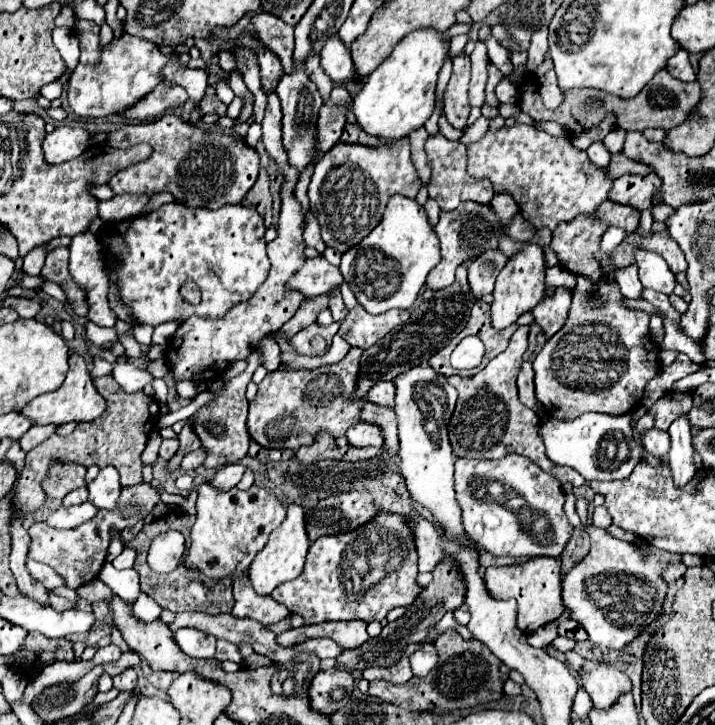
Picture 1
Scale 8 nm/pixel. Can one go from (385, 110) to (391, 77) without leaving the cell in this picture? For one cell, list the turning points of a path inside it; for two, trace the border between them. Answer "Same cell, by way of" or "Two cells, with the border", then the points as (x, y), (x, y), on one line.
Same cell, by way of (389, 94)

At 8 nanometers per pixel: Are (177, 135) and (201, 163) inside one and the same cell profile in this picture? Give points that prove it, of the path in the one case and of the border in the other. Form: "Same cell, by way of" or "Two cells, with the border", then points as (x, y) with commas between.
Same cell, by way of (185, 153)

